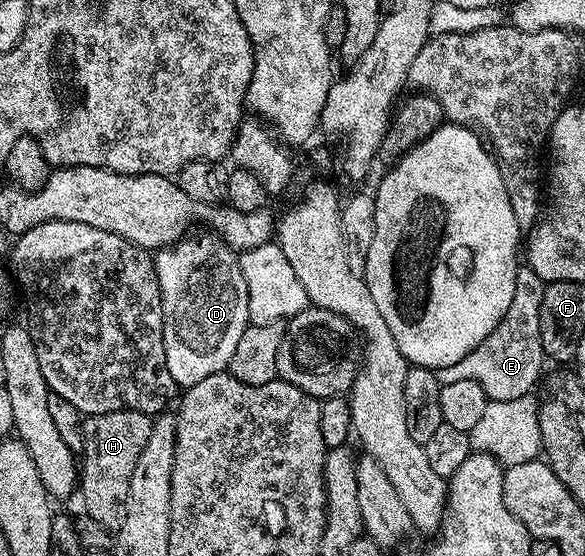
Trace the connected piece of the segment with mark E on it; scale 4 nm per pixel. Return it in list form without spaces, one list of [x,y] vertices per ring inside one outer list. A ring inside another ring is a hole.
[[[527,264],[521,265],[514,276],[514,300],[510,300],[506,316],[502,316],[498,328],[494,328],[494,332],[490,332],[490,336],[486,336],[482,344],[466,352],[466,356],[462,356],[458,364],[450,364],[436,371],[436,378],[441,386],[457,383],[458,380],[474,380],[482,386],[485,396],[494,401],[513,400],[533,393],[545,373],[546,365],[540,331],[542,292],[545,285]]]

